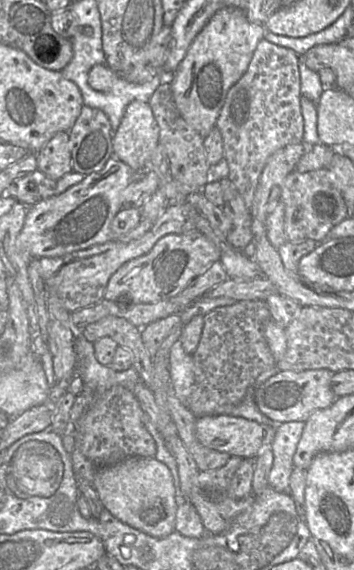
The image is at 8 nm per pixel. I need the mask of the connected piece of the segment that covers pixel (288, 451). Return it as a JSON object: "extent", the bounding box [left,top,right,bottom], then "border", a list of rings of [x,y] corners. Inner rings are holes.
{"extent":[269,421,305,492],"border":[[[290,421],[278,424],[271,449],[274,455],[269,474],[269,486],[277,492],[290,491],[290,475],[294,468],[293,458],[302,436],[305,422]]]}

